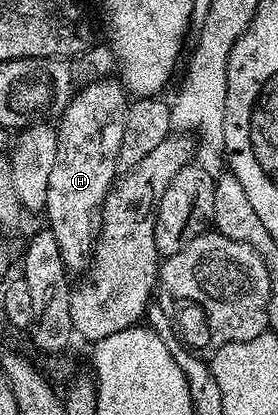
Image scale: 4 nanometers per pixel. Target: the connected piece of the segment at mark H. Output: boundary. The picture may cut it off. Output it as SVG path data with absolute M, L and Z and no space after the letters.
M103 77L79 86L74 92L72 101L57 116L56 130L56 162L52 165L52 173L48 177L48 197L44 208L45 226L56 237L56 245L60 245L60 257L64 261L67 272L82 273L87 270L94 253L94 240L98 238L98 225L102 221L102 202L106 194L114 186L119 174L118 154L120 141L124 139L124 117L128 106L128 95L121 82L113 78Z

